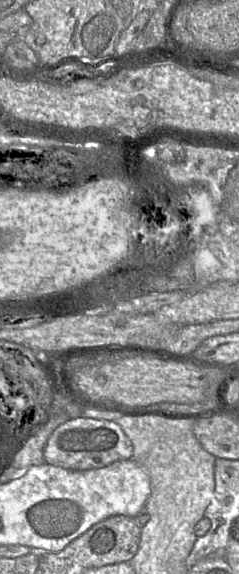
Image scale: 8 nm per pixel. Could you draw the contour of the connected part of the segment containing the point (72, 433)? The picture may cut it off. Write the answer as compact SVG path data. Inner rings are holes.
M77 417L59 425L44 449L45 462L72 470L103 468L133 458L133 445L115 421Z

